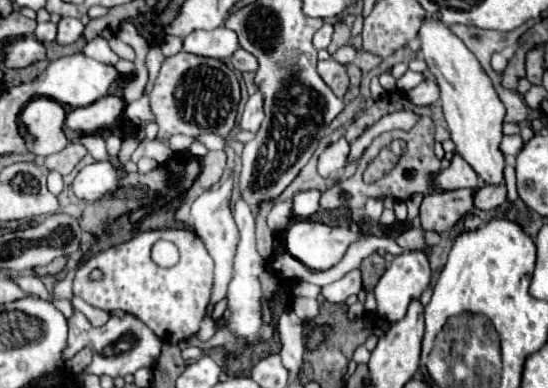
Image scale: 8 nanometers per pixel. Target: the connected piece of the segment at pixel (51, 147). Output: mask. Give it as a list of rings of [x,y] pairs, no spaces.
[[[33,98],[25,106],[21,120],[35,136],[35,142],[31,144],[33,154],[49,156],[69,146],[69,140],[63,134],[65,110],[59,102],[51,98]]]

